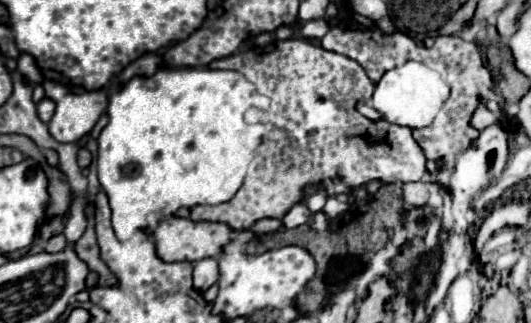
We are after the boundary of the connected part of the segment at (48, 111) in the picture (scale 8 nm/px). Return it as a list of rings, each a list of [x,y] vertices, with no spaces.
[[[43,98],[39,104],[37,104],[37,114],[43,122],[49,122],[55,114],[55,102],[51,98]]]

